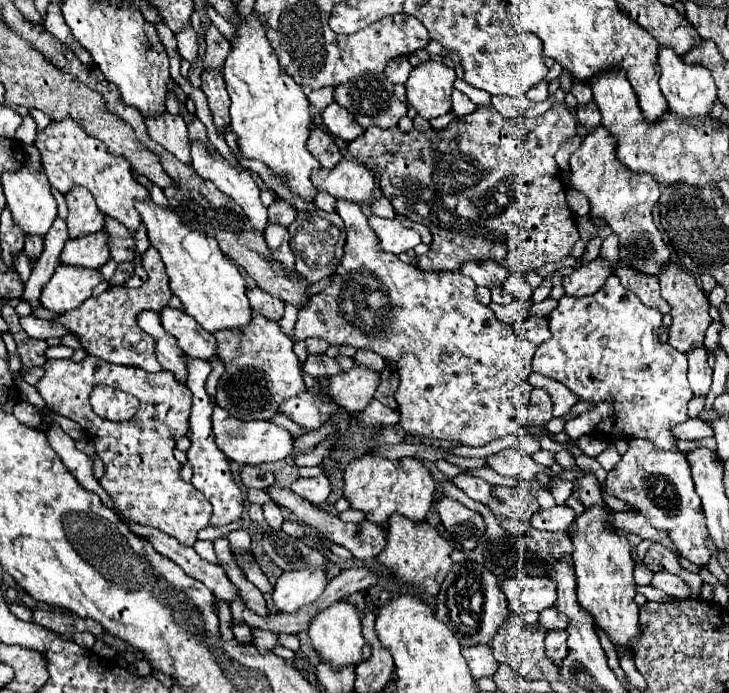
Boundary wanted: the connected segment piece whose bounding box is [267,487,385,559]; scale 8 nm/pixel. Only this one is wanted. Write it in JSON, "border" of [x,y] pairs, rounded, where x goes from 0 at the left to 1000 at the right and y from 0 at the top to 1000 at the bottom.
{"border":[[[369,703],[366,709],[369,709],[372,720],[374,720],[380,729],[394,732],[399,740],[407,743],[410,752],[416,752],[416,755],[432,760],[435,766],[440,766],[440,769],[443,769],[449,778],[454,778],[457,784],[462,784],[462,786],[468,786],[468,789],[473,789],[473,792],[479,792],[479,795],[484,798],[484,804],[490,804],[490,807],[512,807],[512,804],[517,804],[520,795],[528,789],[528,763],[520,760],[520,758],[514,758],[514,755],[503,755],[503,752],[495,752],[495,755],[471,755],[465,746],[454,746],[451,740],[446,740],[446,737],[429,732],[427,726],[421,726],[418,720],[413,720],[410,714],[405,714],[405,711],[396,709],[396,706]]]}

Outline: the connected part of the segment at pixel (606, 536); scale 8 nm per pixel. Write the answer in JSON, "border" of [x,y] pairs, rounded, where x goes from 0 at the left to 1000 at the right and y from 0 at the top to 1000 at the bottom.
{"border":[[[808,732],[791,749],[786,772],[786,815],[791,827],[791,864],[794,873],[813,890],[813,899],[835,919],[844,937],[868,939],[866,928],[879,919],[877,905],[877,876],[871,870],[874,844],[868,838],[871,810],[866,807],[866,789],[860,775],[844,772],[841,763],[827,760],[838,734],[835,732]]]}

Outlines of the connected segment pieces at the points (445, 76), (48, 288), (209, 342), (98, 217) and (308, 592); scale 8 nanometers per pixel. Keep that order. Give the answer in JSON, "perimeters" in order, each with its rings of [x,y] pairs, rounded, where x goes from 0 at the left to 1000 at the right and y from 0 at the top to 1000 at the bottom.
{"perimeters":[[[[586,88],[569,97],[556,120],[558,149],[586,175],[610,166],[619,160],[621,117],[624,102],[619,97],[610,91]]],[[[81,382],[73,400],[56,417],[53,437],[56,443],[84,455],[97,446],[106,446],[117,431],[125,429],[128,417],[141,405],[139,394],[130,388],[92,385]]],[[[224,443],[218,455],[224,475],[243,489],[243,498],[251,509],[273,518],[292,515],[295,486],[284,483],[284,478],[278,478],[278,472],[273,472],[273,466],[265,457],[237,443]]],[[[100,270],[92,281],[95,310],[92,310],[92,330],[95,342],[117,342],[141,330],[141,307],[133,302],[128,281],[117,270]]],[[[421,818],[421,821],[410,821],[410,824],[391,824],[380,835],[380,844],[374,847],[374,870],[383,885],[407,885],[413,876],[427,873],[443,856],[446,844],[449,844],[449,833],[446,833],[443,821]]]]}

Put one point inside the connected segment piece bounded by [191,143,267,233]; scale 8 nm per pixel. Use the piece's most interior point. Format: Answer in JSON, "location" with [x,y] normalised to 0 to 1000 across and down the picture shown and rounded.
{"location":[326,266]}

